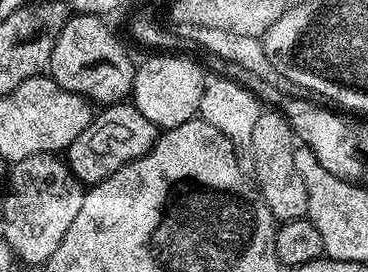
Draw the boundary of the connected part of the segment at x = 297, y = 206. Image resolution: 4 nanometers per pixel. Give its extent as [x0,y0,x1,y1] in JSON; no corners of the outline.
[251,110,309,222]

